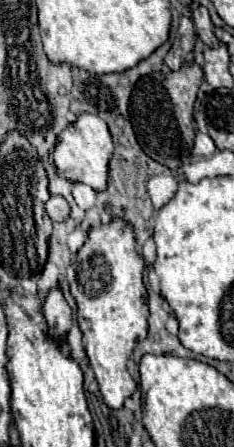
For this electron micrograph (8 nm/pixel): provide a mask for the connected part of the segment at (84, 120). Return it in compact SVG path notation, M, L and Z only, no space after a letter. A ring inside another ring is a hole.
M82 113L82 115L78 115L78 119L72 125L68 125L60 133L56 147L52 151L52 157L54 157L54 165L58 169L58 175L66 177L68 181L86 183L94 191L104 191L106 189L106 177L108 177L108 161L112 157L112 149L114 149L114 143L112 143L106 121L102 121L94 113Z

